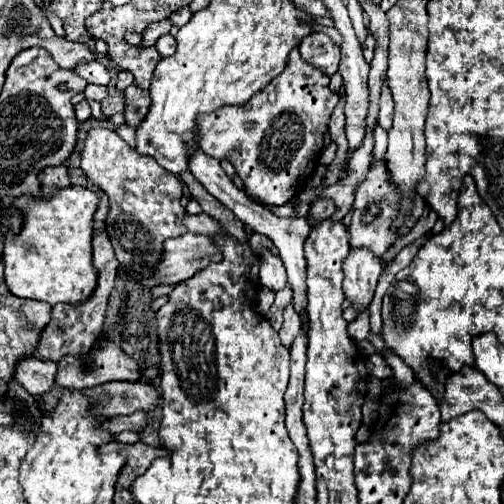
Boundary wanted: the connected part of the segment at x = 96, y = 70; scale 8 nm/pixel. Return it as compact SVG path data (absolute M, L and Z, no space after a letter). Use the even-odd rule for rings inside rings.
M90 60L90 62L80 62L76 64L76 74L80 74L84 80L92 82L92 84L102 84L106 86L110 82L110 74L108 70L98 62L98 60Z

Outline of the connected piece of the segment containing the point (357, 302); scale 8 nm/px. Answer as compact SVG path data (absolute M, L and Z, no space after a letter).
M352 250L344 260L344 294L358 314L368 310L380 274L380 260L372 258L368 250Z

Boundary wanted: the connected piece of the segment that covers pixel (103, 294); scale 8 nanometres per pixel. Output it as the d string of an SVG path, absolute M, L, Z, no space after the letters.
M100 194L100 204L98 204L98 210L94 214L94 240L92 240L92 264L98 270L96 288L94 288L94 292L88 300L80 302L80 306L78 304L56 304L52 308L52 314L50 314L52 318L46 324L46 328L42 330L38 346L34 348L38 358L58 362L60 358L64 358L68 354L84 354L92 348L94 340L102 334L104 310L106 310L106 304L108 304L108 296L114 288L114 276L116 276L116 268L118 268L112 244L110 244L108 234L104 230L106 214L108 214L108 198L104 198L104 194Z

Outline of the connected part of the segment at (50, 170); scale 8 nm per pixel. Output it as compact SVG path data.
M46 166L40 174L40 184L42 184L42 192L50 194L52 188L62 188L62 186L70 186L68 180L68 172L64 166Z

